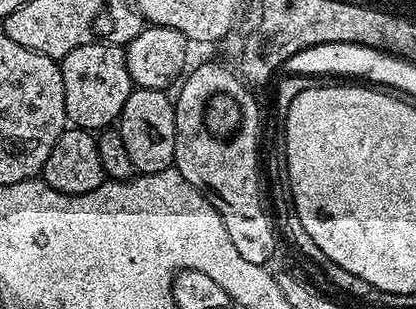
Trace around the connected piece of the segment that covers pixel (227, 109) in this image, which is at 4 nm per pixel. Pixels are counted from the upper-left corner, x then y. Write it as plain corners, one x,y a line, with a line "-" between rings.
199,65
193,69
182,78
178,86
179,97
174,98
174,168
178,169
181,175
185,175
185,179
189,179
193,187
200,189
209,199
211,206
219,212
221,223
225,223
225,231
229,231
229,239
233,239
237,252
248,263
266,266
267,260
275,253
277,221
269,208
265,177
261,169
259,173
259,101
251,94
254,92
234,68
226,69
223,65

